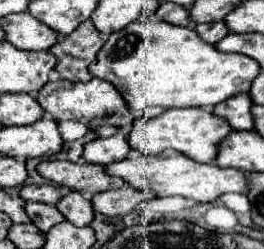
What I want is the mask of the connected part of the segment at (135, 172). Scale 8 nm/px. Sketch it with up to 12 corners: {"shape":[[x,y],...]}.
{"shape":[[166,149],[106,165],[154,197],[210,203],[246,193],[248,173]]}

